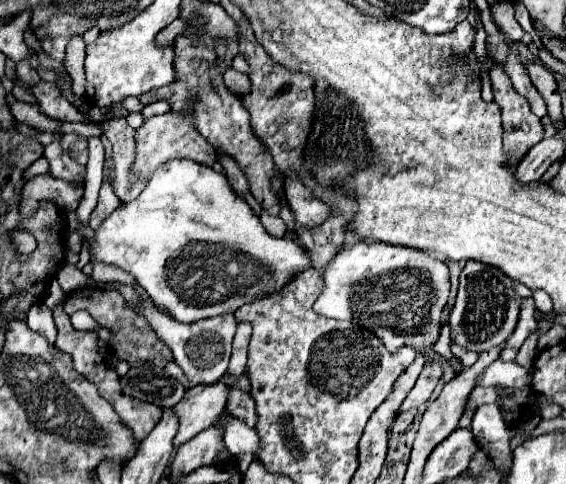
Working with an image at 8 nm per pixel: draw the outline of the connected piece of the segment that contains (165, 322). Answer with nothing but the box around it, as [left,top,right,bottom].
[141,300,237,384]

